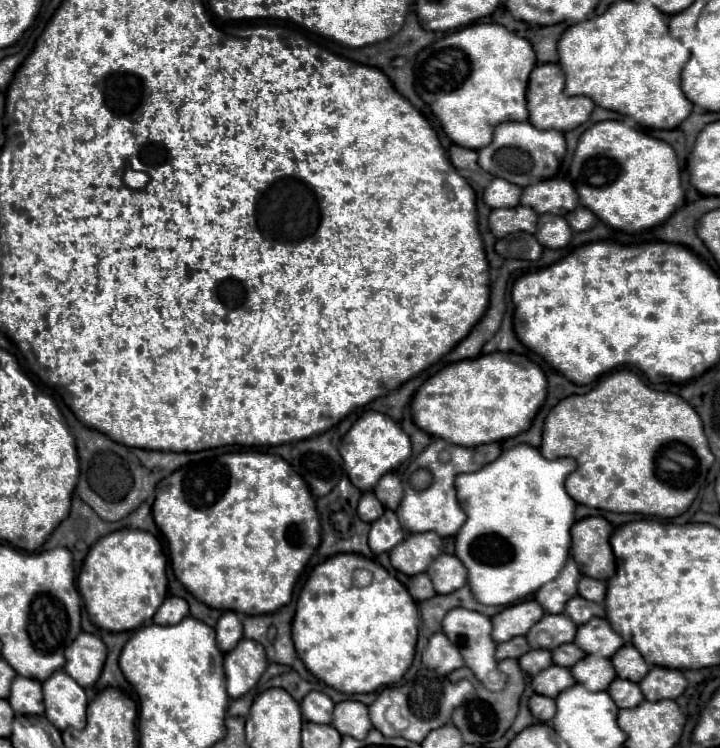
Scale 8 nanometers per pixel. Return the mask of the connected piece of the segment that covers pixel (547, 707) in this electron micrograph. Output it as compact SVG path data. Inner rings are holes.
M533 694L529 698L529 710L531 714L541 720L541 722L551 722L555 716L555 700L541 696L541 694Z

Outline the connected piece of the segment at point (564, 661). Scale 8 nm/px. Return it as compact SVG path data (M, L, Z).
M573 642L569 644L563 644L559 648L555 648L553 652L553 664L559 664L559 666L565 666L565 668L571 668L575 662L579 662L579 658L585 656L583 650L579 650Z

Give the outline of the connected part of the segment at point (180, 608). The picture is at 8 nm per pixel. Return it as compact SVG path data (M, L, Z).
M169 596L161 604L161 608L157 608L153 622L155 624L175 624L175 622L181 622L185 616L189 616L189 604L183 598Z

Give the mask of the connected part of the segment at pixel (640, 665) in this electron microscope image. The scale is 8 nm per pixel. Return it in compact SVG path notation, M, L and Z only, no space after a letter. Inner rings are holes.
M631 644L621 646L615 652L615 656L611 658L611 664L615 666L615 672L619 678L625 678L631 682L639 682L649 670L649 664L643 660L643 656Z

